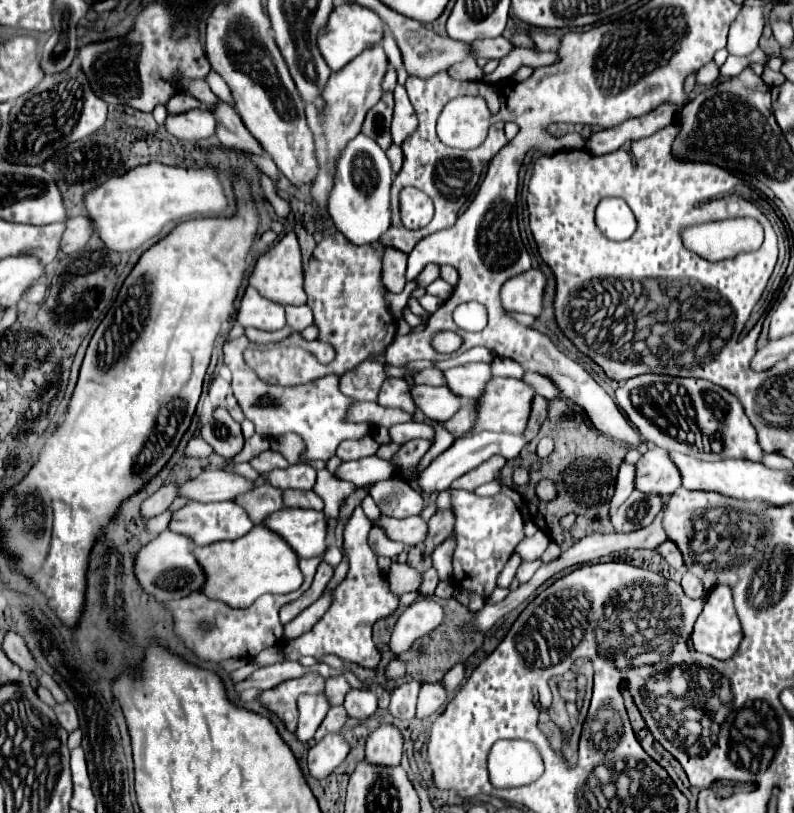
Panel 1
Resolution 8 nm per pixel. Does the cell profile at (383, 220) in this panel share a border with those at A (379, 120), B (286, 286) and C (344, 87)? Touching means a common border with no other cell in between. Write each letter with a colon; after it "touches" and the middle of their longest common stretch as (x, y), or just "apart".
A: touches (374, 140)
B: apart
C: touches (335, 170)

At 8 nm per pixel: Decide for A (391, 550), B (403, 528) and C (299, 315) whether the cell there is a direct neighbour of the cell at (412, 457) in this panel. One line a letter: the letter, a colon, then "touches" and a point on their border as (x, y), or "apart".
A: apart
B: apart
C: apart

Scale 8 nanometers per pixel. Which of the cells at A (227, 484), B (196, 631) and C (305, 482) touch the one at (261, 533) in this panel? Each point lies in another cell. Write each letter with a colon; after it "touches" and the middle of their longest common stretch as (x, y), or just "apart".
A: apart
B: touches (262, 595)
C: apart

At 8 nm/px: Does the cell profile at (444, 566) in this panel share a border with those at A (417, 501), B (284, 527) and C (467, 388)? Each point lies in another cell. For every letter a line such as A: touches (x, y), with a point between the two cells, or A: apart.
A: apart
B: apart
C: apart

